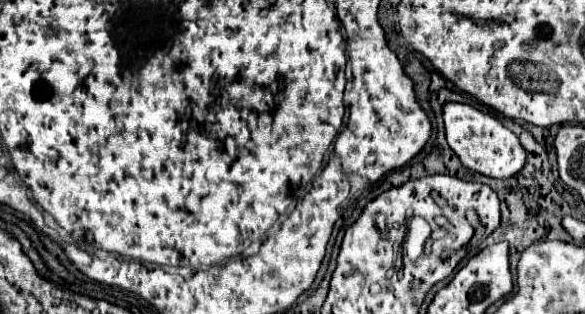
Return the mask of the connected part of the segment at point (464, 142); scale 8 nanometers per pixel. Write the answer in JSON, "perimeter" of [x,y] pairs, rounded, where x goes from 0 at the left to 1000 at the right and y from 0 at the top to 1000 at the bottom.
{"perimeter":[[[762,328],[759,398],[762,398],[766,462],[786,500],[790,525],[803,545],[862,573],[885,551],[899,519],[899,481],[892,475],[885,436],[872,411],[865,411],[855,385],[848,385],[841,366],[831,366],[807,334]]]}

